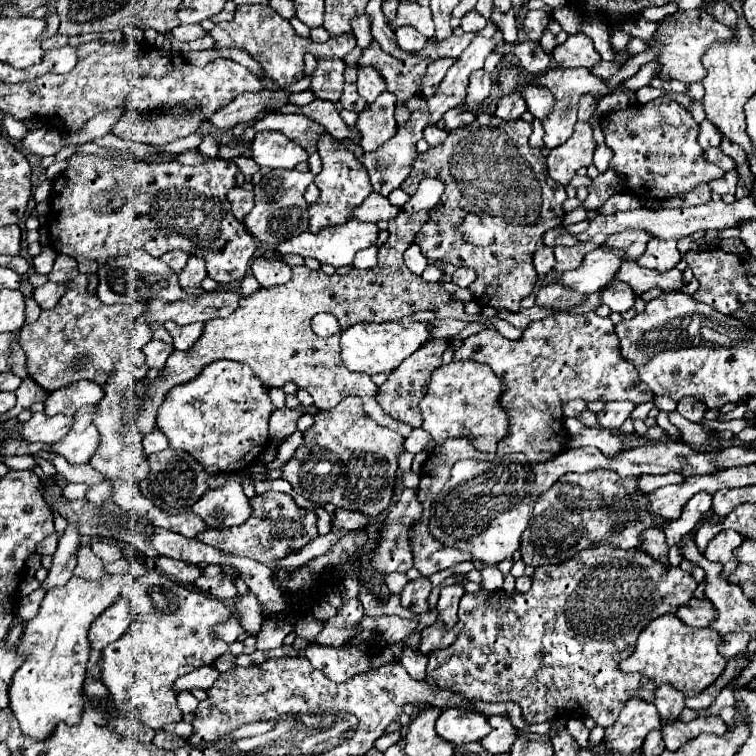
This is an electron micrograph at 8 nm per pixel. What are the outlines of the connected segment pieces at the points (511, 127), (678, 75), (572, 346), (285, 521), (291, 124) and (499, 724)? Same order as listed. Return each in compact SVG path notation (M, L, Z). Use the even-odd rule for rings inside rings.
M479 113L473 121L473 131L449 131L443 145L421 153L409 175L413 183L405 181L401 185L405 193L415 195L419 181L425 177L437 177L445 183L445 191L439 201L441 209L437 209L439 215L433 215L433 209L429 211L429 221L415 235L415 243L427 259L475 269L477 281L469 291L481 307L507 311L521 309L521 301L533 293L537 281L533 253L543 247L543 233L559 227L565 215L565 187L549 179L549 173L545 171L545 157L539 149L529 145L529 137L531 123L521 119L505 123L495 115ZM467 213L491 215L495 241L489 247L469 245L453 233Z
M701 9L693 11L675 11L671 19L663 19L657 23L657 35L653 41L647 41L647 49L657 47L655 61L659 65L657 77L661 81L683 81L683 83L695 83L705 77L705 69L701 65L701 57L707 51L707 47L715 41L727 41L731 39L731 27L717 23L711 15L707 15Z
M595 311L573 315L573 313L553 313L551 317L545 317L541 321L531 323L523 331L523 339L511 341L505 339L499 331L483 329L463 341L463 345L455 351L455 361L475 359L479 363L487 363L505 383L503 393L503 407L509 413L509 435L499 443L499 455L507 453L525 453L529 457L529 463L545 463L553 459L557 453L561 453L569 441L569 435L563 427L563 411L561 403L575 399L605 403L611 401L631 401L635 405L653 401L653 393L641 379L637 379L637 369L633 363L629 363L619 349L619 339L613 331L613 323L609 317L599 317Z
M267 491L263 495L255 495L251 499L251 507L253 507L253 515L243 525L229 527L229 529L207 529L197 539L223 553L237 555L237 557L249 557L253 561L265 563L271 569L275 569L279 559L301 549L303 545L307 545L309 541L313 541L317 537L315 513L309 509L297 507L293 497L289 497L285 493Z
M267 113L261 121L257 121L253 127L249 127L239 141L251 141L257 131L281 131L295 143L299 143L309 155L317 151L317 139L323 135L323 127L319 123L313 123L311 119L303 115L279 115L279 113Z
M493 715L489 717L491 733L481 739L481 745L487 753L497 755L497 753L507 753L517 739L517 729L511 725L511 719L507 715Z

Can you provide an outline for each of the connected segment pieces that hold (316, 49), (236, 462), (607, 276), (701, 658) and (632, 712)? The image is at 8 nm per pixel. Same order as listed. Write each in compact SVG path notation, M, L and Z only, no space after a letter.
M239 5L235 9L235 19L229 23L217 23L211 31L213 39L217 41L217 49L221 47L237 47L247 51L263 69L265 73L277 81L279 85L291 85L299 79L303 79L303 55L309 51L315 57L339 57L343 59L353 47L355 39L353 33L331 37L327 43L313 43L311 39L299 37L291 23L283 17L279 17L269 5Z
M217 361L211 363L185 385L173 387L157 411L157 429L167 437L169 447L193 455L203 467L217 465L223 473L237 473L247 469L259 459L259 455L269 445L269 415L275 405L269 399L267 387L253 375L251 367L237 361Z
M597 247L583 259L583 265L579 269L563 273L561 281L577 293L593 293L605 287L605 283L609 283L617 275L623 261L625 255L621 255L621 251Z
M661 615L641 631L633 653L621 661L621 669L625 673L641 673L653 679L657 685L671 683L685 697L699 695L723 673L727 665L725 657L721 657L717 651L720 642L719 633L711 627L693 629L675 615Z
M629 699L619 719L605 729L603 745L613 755L633 755L641 749L643 739L649 731L661 727L661 717L653 703L645 699Z

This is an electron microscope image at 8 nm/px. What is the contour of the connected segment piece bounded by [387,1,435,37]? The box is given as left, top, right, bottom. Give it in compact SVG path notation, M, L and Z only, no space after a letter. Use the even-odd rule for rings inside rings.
M401 1L399 9L397 9L397 17L391 19L391 21L387 21L387 25L393 31L395 31L395 27L411 25L411 27L419 29L425 37L433 37L435 35L431 11L427 7L419 7L417 3L411 3L411 1Z

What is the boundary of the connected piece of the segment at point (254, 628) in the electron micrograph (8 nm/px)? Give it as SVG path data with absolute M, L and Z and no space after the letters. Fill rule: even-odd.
M253 593L237 595L237 597L235 597L233 615L237 615L241 627L243 627L249 635L257 635L257 633L261 631L263 621L267 619L265 613L263 613L263 605L255 599Z

